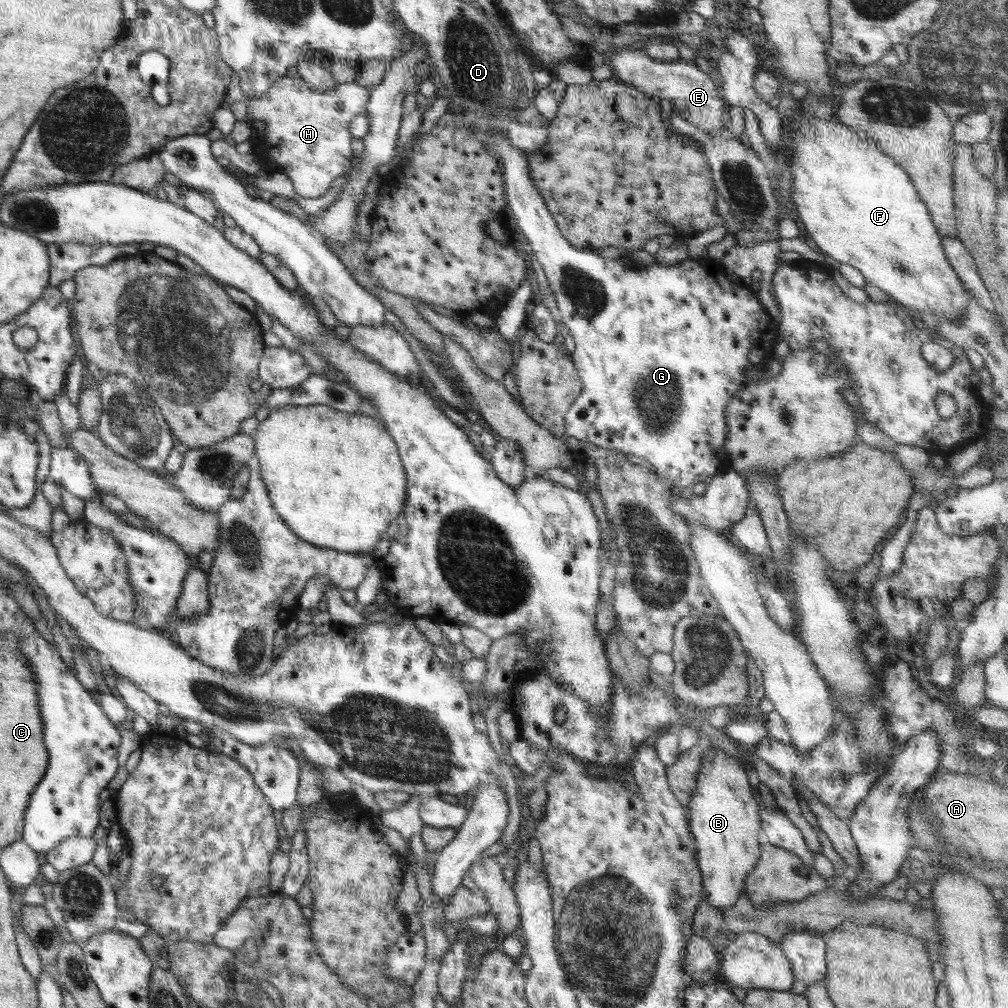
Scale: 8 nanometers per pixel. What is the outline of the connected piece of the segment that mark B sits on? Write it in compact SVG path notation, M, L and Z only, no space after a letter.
M711 749L701 760L700 769L697 770L696 783L690 797L690 828L696 840L698 868L701 872L702 890L707 896L707 901L716 906L718 910L732 907L744 889L746 875L754 869L759 862L761 851L758 842L760 834L759 803L754 798L754 790L748 781L746 769L740 765L741 760L728 756L720 749Z

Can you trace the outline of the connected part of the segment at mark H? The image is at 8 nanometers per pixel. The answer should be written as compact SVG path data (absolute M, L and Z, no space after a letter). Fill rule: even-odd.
M289 73L286 76L282 76L282 78L278 78L278 81L274 82L264 94L260 98L254 98L254 100L248 101L245 100L246 103L246 122L251 126L251 122L255 120L262 120L262 122L266 123L266 128L264 128L264 144L260 144L254 148L254 154L260 159L260 164L262 164L262 169L266 169L268 171L277 171L283 172L290 178L292 181L294 190L303 198L318 198L323 194L326 194L326 191L332 186L332 182L338 178L338 176L343 176L347 173L354 163L355 157L352 155L352 135L350 134L350 121L356 117L356 115L362 113L365 110L365 104L368 102L370 98L370 90L368 88L364 88L364 86L360 86L358 82L344 82L339 83L334 86L334 88L330 88L330 90L314 90L309 88L309 84L300 76L295 73Z

